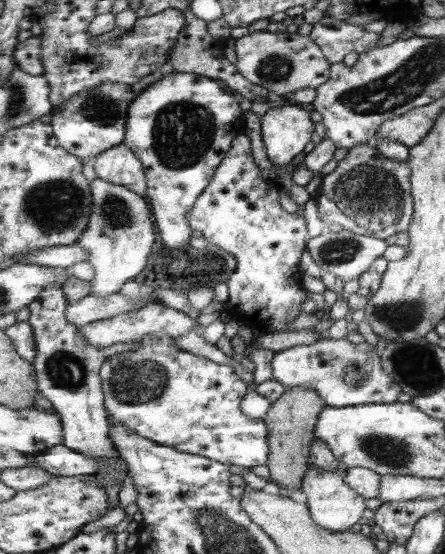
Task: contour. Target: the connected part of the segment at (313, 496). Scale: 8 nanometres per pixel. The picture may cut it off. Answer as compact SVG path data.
M309 464L306 476L303 478L301 488L307 496L307 505L311 511L311 517L320 526L332 532L349 531L362 518L362 514L366 510L363 495L348 486L346 476L347 469L344 468L325 471Z

